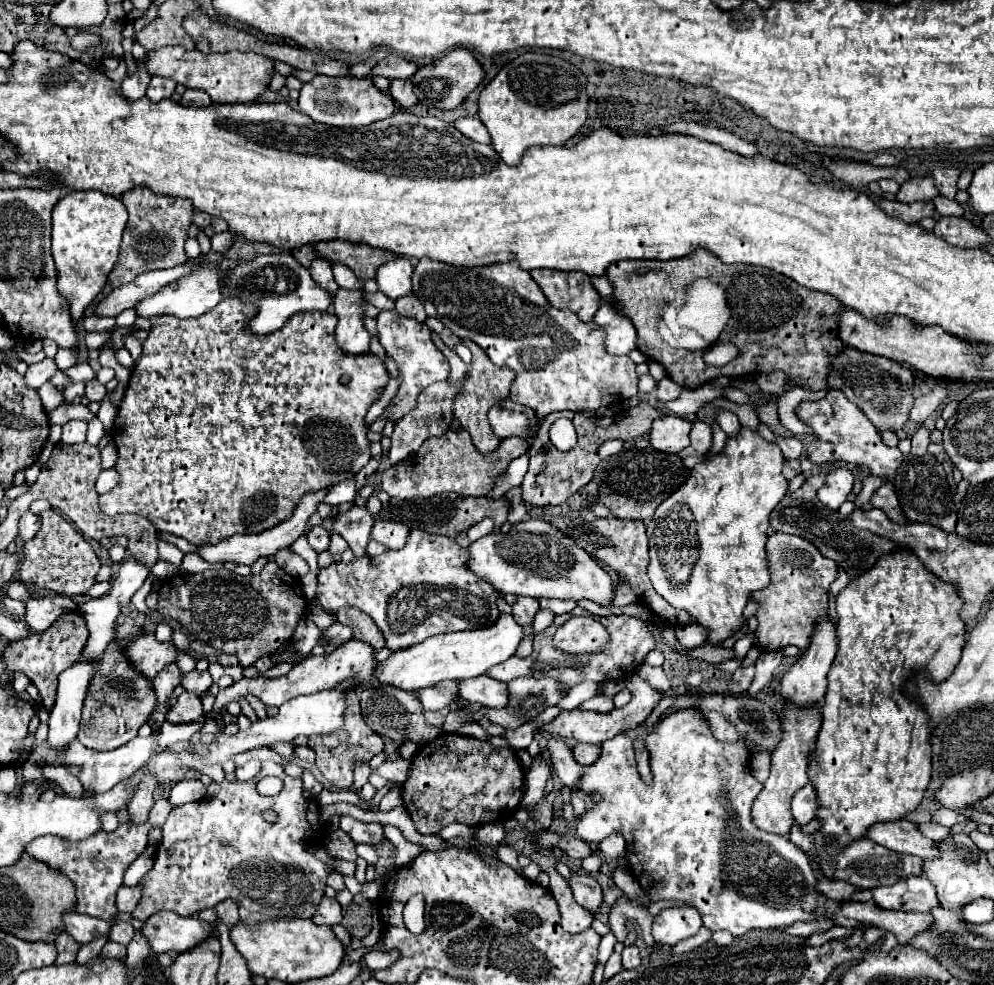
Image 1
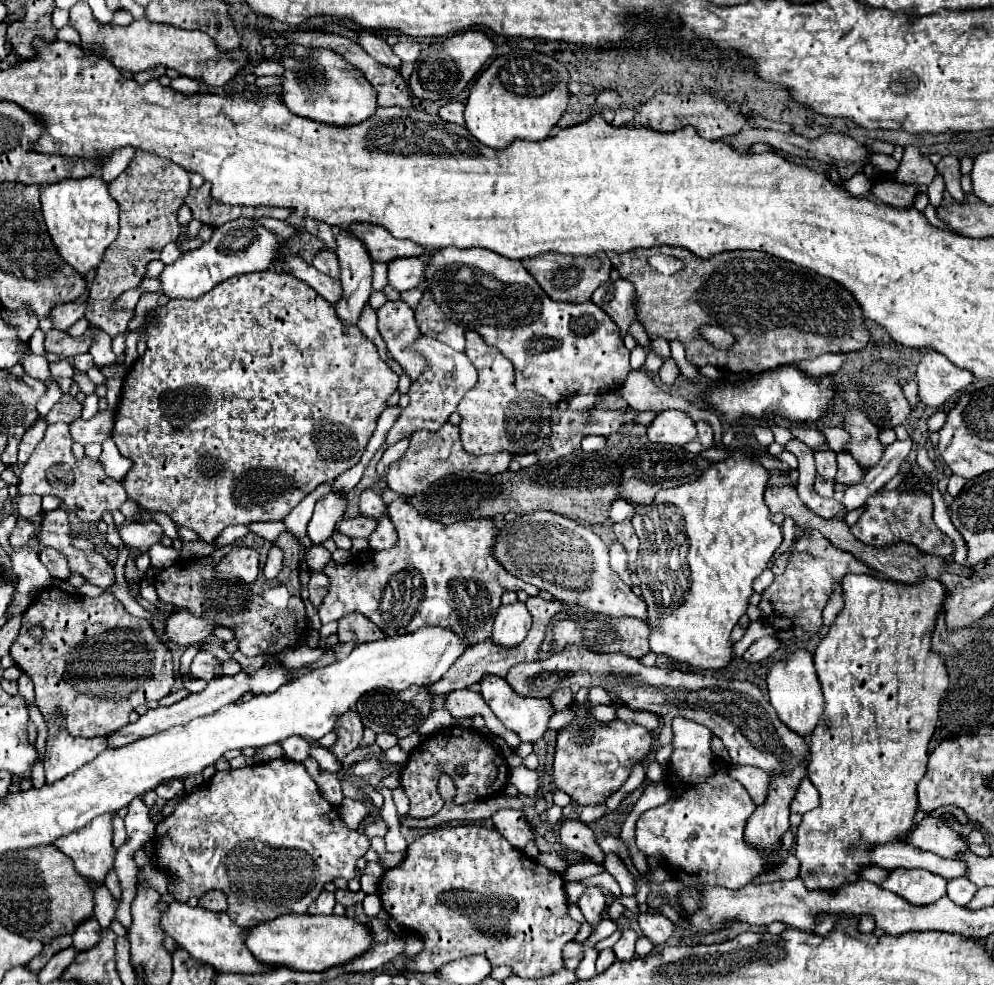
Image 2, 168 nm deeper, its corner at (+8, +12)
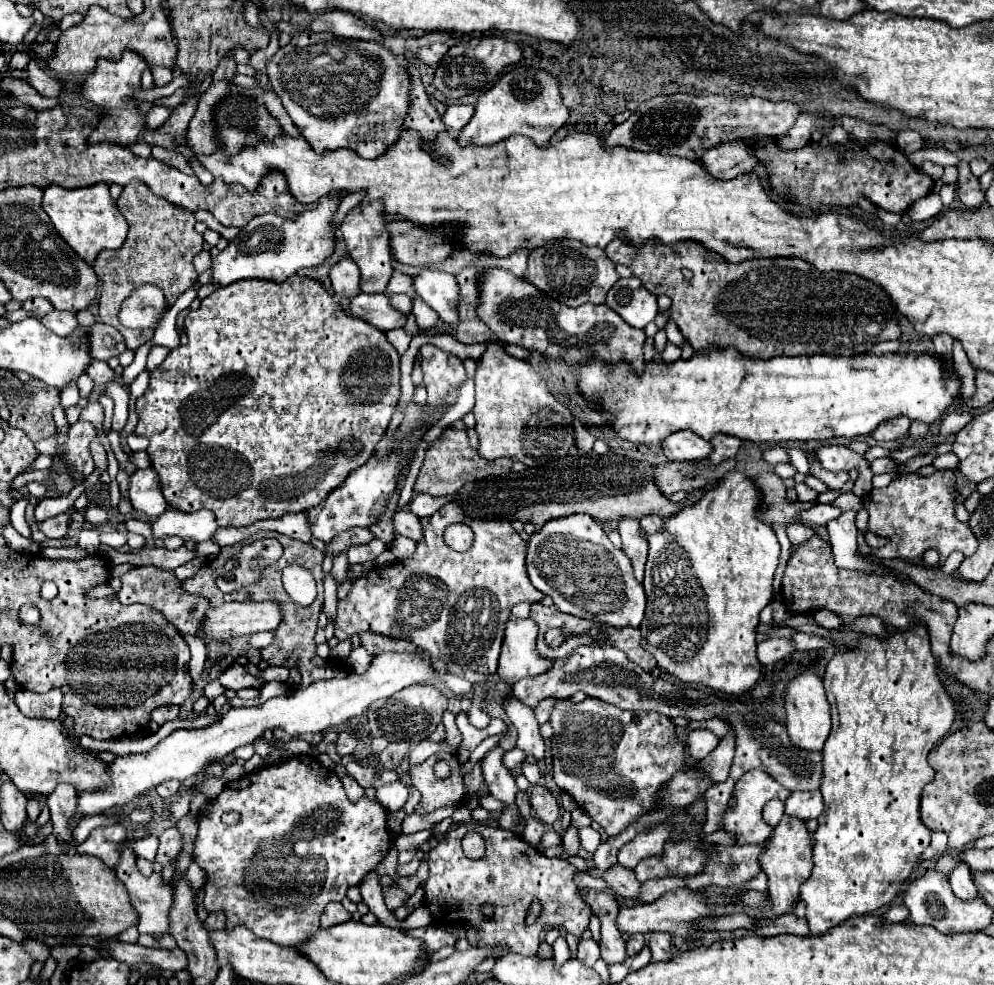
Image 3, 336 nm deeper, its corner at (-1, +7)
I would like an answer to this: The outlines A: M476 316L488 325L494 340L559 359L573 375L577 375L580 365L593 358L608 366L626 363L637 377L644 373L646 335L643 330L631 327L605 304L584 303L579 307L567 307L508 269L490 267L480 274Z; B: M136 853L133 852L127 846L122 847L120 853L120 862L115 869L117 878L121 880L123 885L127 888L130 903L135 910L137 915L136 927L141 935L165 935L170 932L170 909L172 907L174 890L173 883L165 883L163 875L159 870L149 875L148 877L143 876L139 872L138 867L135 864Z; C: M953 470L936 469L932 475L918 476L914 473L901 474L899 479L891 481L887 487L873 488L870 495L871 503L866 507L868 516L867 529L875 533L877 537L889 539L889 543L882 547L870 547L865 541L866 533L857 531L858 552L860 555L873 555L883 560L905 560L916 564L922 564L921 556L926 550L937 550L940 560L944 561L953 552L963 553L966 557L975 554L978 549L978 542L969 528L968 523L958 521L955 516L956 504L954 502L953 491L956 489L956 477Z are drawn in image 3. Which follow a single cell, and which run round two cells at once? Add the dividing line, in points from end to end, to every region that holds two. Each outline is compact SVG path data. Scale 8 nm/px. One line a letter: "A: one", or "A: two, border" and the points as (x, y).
A: one
B: one
C: one

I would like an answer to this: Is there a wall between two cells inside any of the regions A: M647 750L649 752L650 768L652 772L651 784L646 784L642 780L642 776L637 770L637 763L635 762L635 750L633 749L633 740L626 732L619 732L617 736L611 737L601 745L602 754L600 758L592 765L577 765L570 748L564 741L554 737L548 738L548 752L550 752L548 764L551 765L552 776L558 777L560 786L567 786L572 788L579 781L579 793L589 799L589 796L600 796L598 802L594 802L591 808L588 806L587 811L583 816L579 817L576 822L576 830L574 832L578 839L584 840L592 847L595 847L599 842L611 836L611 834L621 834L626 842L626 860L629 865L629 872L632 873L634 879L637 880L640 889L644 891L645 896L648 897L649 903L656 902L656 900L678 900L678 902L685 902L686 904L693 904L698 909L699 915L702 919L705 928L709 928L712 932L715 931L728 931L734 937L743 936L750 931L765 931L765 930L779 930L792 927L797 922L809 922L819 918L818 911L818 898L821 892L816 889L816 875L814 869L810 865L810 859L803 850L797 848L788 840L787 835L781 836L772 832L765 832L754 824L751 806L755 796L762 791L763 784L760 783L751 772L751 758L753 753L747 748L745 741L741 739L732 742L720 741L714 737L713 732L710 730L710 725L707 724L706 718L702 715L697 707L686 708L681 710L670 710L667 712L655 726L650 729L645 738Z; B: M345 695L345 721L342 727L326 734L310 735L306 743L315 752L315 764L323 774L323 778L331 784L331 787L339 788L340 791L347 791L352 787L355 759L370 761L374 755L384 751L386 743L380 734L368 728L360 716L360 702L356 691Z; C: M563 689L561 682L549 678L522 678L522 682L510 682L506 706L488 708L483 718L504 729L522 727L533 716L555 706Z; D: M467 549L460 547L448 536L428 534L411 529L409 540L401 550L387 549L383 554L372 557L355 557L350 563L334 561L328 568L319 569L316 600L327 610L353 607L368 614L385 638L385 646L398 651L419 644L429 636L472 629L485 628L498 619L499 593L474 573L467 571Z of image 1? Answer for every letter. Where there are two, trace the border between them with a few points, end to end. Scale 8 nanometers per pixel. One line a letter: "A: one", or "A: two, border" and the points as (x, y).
A: one
B: one
C: one
D: one

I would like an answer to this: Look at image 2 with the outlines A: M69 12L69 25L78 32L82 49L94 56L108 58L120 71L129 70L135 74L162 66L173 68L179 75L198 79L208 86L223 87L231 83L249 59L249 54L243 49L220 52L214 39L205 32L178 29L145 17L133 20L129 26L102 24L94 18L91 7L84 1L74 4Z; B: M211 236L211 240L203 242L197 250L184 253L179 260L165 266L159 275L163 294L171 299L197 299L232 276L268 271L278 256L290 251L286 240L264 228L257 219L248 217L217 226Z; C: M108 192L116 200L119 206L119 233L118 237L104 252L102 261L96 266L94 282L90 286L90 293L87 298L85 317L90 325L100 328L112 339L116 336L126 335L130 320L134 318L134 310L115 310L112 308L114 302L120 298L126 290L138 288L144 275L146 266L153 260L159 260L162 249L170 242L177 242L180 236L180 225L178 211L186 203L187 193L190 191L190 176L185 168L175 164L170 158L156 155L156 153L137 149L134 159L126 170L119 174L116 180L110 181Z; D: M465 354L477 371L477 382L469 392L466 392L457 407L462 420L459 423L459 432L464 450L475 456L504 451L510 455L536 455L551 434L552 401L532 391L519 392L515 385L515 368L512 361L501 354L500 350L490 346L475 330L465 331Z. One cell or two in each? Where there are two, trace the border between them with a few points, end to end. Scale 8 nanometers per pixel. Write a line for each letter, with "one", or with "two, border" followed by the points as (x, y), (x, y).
A: one
B: one
C: one
D: one

